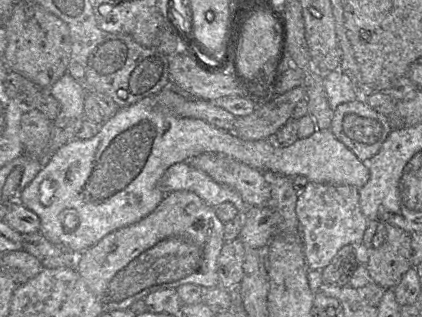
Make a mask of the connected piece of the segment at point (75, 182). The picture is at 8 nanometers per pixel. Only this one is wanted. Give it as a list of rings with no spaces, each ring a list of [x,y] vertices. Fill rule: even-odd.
[[[154,96],[144,98],[130,107],[120,108],[115,116],[102,124],[100,132],[92,139],[73,139],[57,150],[54,154],[52,154],[34,180],[20,192],[17,201],[20,201],[22,205],[33,211],[40,218],[41,224],[39,233],[43,235],[48,241],[75,254],[81,254],[85,250],[97,245],[105,236],[109,235],[110,233],[123,227],[132,225],[152,213],[166,196],[166,194],[159,188],[159,182],[166,170],[174,164],[187,162],[191,158],[203,153],[216,153],[225,155],[269,175],[283,175],[290,178],[296,175],[303,175],[308,179],[309,182],[315,183],[351,185],[360,189],[366,185],[370,178],[370,172],[367,164],[359,160],[349,148],[347,148],[333,135],[330,129],[317,129],[309,137],[298,138],[293,144],[289,146],[279,146],[271,139],[243,140],[234,133],[230,133],[228,131],[214,127],[203,120],[176,116],[167,108],[163,108],[158,103],[157,96]]]

